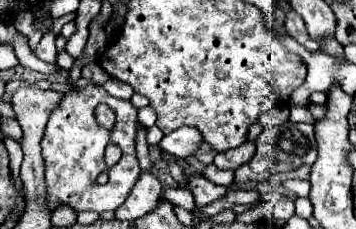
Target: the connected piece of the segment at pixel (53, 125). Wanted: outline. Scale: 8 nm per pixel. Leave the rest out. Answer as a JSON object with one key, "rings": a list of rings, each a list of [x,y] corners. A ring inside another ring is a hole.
{"rings":[[[87,86],[83,90],[75,88],[73,92],[65,94],[61,104],[49,116],[49,122],[41,140],[49,210],[53,211],[59,204],[69,204],[77,212],[79,210],[105,212],[105,210],[115,210],[117,206],[121,206],[141,172],[137,156],[135,156],[135,130],[137,130],[137,110],[131,106],[129,100],[113,98],[101,86]],[[97,104],[107,104],[115,112],[117,120],[111,132],[103,130],[95,122],[93,110]],[[107,142],[115,142],[123,150],[121,160],[111,168],[107,168],[105,164]],[[101,172],[109,174],[109,182],[103,186],[95,182]]]}

